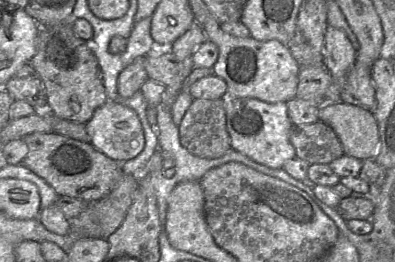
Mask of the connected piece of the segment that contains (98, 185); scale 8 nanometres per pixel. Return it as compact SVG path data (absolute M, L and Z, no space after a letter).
M54 131L31 133L22 139L28 146L27 156L22 164L45 180L59 196L96 202L110 194L123 176L121 164L107 157L90 142L72 139Z

